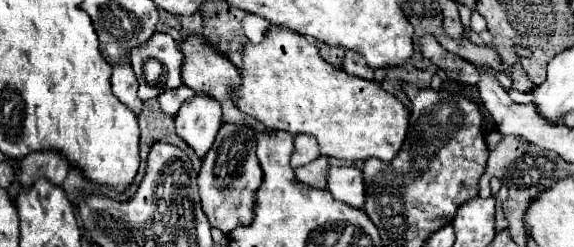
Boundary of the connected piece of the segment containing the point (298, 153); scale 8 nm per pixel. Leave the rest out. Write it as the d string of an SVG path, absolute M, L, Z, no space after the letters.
M296 135L294 137L294 153L292 153L292 159L290 159L290 165L296 169L296 167L302 167L306 163L310 163L312 159L318 159L320 157L320 151L318 151L318 145L316 145L316 139L312 135Z

